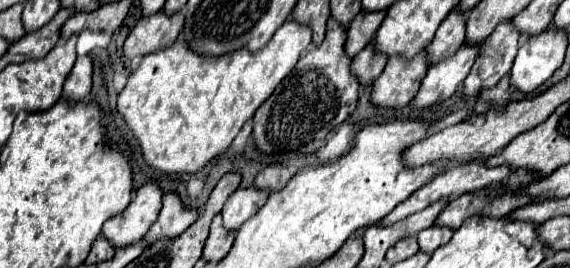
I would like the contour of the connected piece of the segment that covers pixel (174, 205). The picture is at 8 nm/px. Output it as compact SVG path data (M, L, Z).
M165 194L161 214L155 220L155 224L151 226L151 230L147 232L145 242L151 246L153 242L157 242L161 238L177 238L197 220L197 216L199 216L197 210L185 210L183 208L179 196Z

